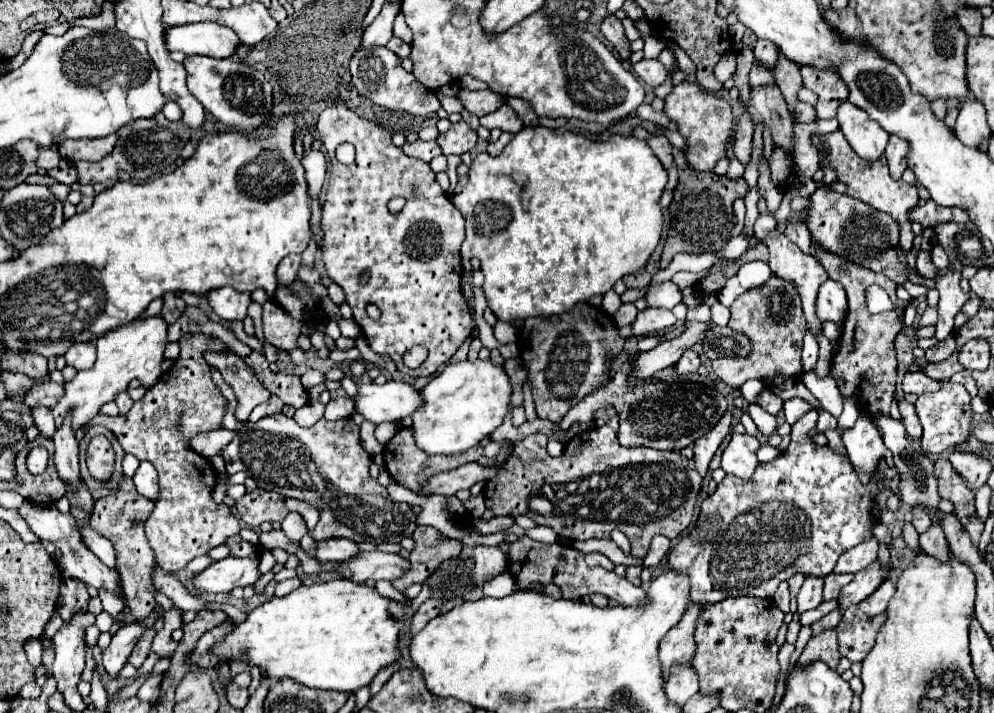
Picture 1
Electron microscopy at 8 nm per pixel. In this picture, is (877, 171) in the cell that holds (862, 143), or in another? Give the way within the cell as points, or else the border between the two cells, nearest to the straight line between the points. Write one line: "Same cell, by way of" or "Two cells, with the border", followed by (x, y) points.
Two cells, with the border (839, 129), (842, 130), (846, 140), (860, 158), (875, 162), (885, 155)

